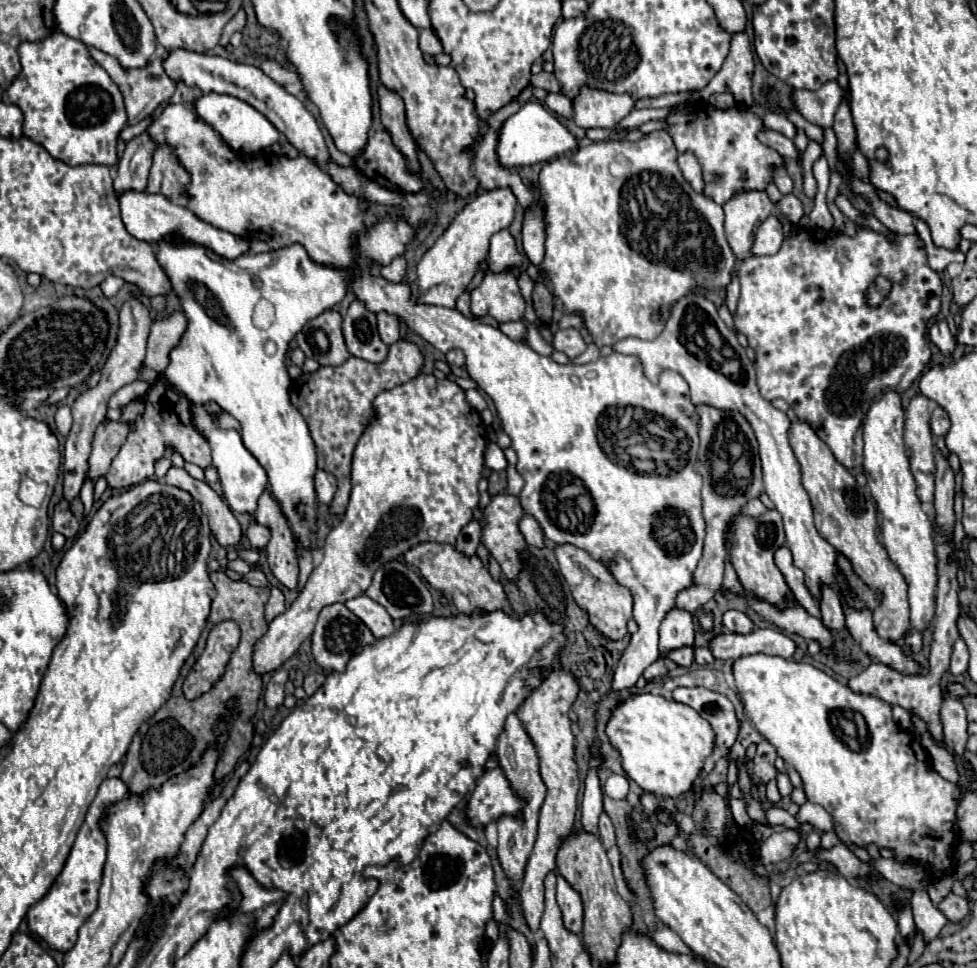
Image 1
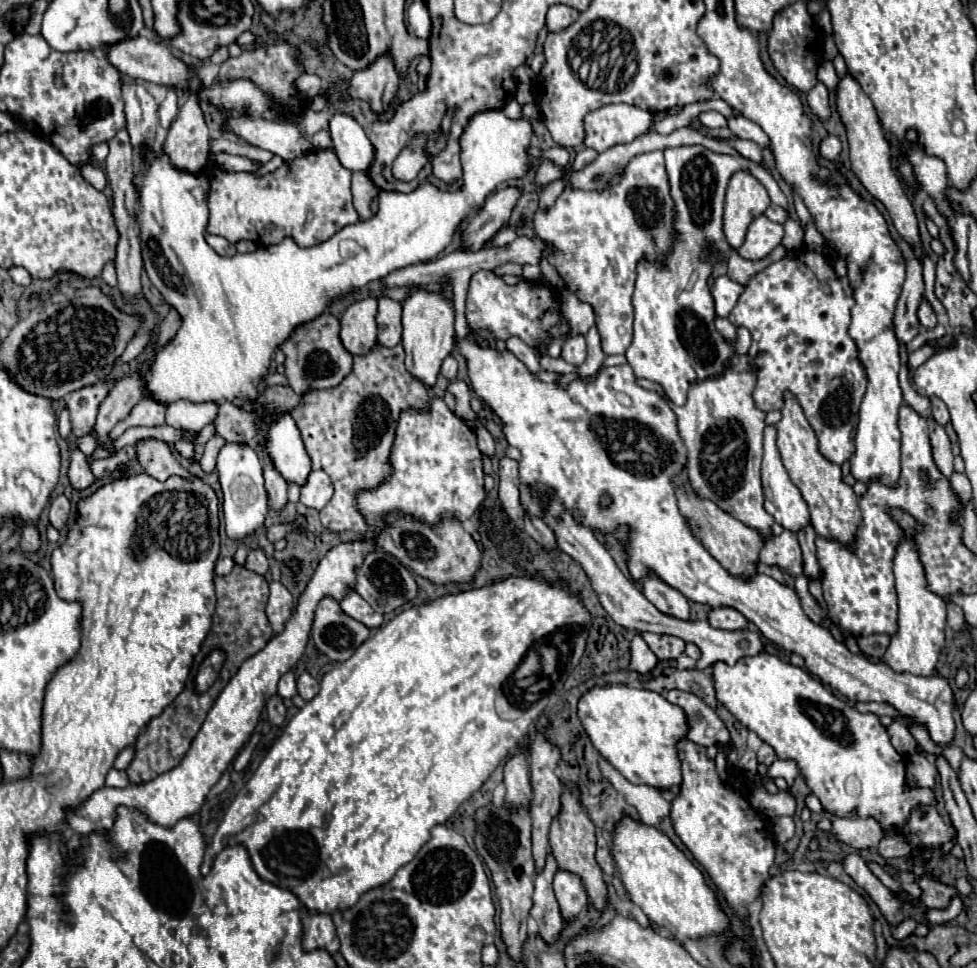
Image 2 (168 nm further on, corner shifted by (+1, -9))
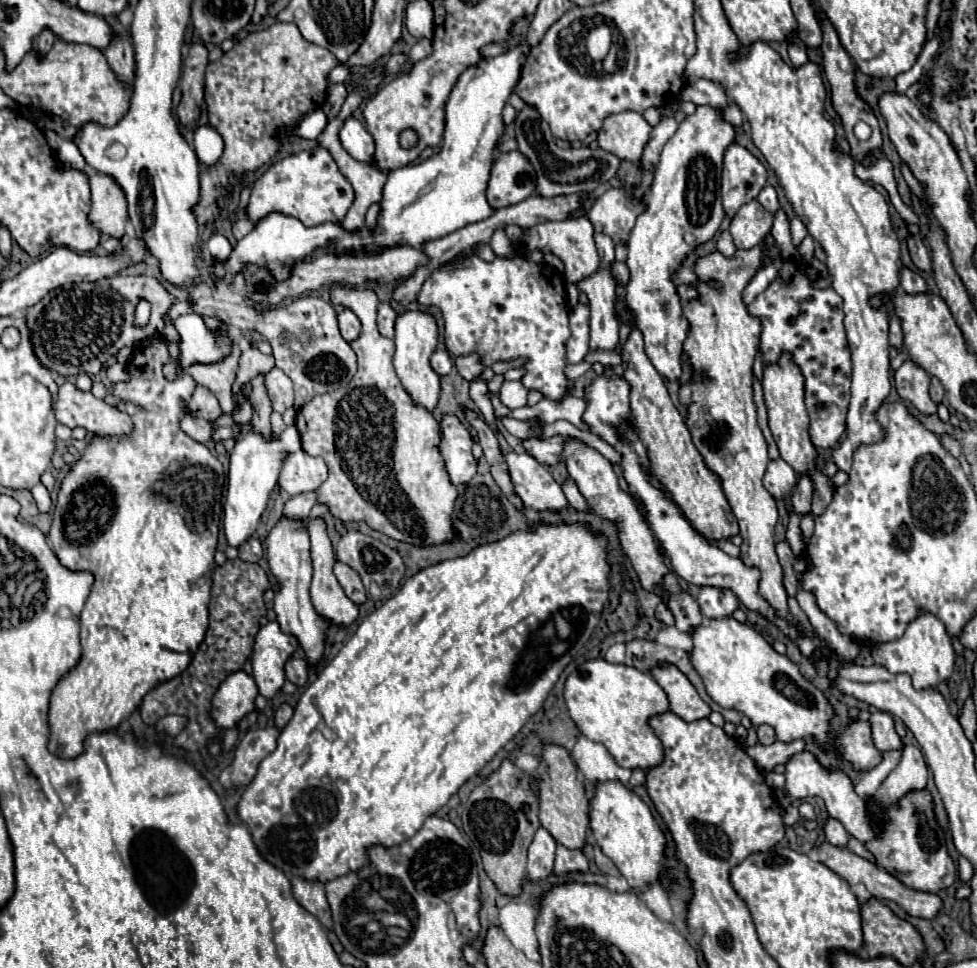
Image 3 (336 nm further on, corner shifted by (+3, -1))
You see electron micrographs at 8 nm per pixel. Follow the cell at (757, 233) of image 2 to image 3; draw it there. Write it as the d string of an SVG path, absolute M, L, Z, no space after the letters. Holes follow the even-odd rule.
M759 201L745 203L737 215L731 219L731 235L739 249L751 249L759 245L773 227L773 215L765 211Z

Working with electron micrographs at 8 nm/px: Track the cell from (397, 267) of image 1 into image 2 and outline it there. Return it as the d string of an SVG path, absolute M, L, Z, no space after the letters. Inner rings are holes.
M389 297L379 299L377 309L377 341L385 347L395 347L401 343L401 303L391 301Z

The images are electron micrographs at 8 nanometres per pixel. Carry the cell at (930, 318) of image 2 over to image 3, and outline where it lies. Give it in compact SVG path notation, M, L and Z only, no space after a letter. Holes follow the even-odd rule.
M901 269L901 289L909 295L921 295L921 293L927 293L927 283L923 281L921 275L909 269Z

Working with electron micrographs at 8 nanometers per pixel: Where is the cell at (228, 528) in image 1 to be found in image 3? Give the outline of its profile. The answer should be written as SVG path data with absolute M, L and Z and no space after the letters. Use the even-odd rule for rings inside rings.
M63 383L55 401L57 423L71 429L83 427L95 435L119 437L133 431L133 421L125 411L107 405L87 391L77 391L73 383Z

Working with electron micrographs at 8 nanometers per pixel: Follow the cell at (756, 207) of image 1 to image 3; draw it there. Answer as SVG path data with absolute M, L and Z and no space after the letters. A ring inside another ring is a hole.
M733 143L725 151L723 161L723 209L727 217L735 217L737 209L749 201L753 201L759 191L765 187L767 171L757 157L753 157L747 149Z

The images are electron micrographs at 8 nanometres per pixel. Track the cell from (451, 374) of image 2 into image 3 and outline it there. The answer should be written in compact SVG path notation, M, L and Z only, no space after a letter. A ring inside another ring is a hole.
M437 351L433 353L431 357L431 367L437 375L447 375L453 367L453 361L451 361L451 355L447 351Z

